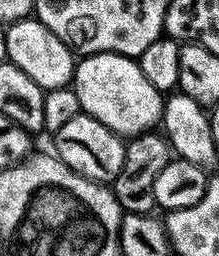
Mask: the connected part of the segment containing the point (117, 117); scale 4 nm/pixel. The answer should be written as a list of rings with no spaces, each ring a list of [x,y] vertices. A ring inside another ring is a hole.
[[[100,52],[80,57],[73,69],[71,87],[79,98],[82,113],[103,122],[103,126],[122,138],[132,138],[140,132],[156,129],[165,115],[166,97],[147,80],[132,56]]]

